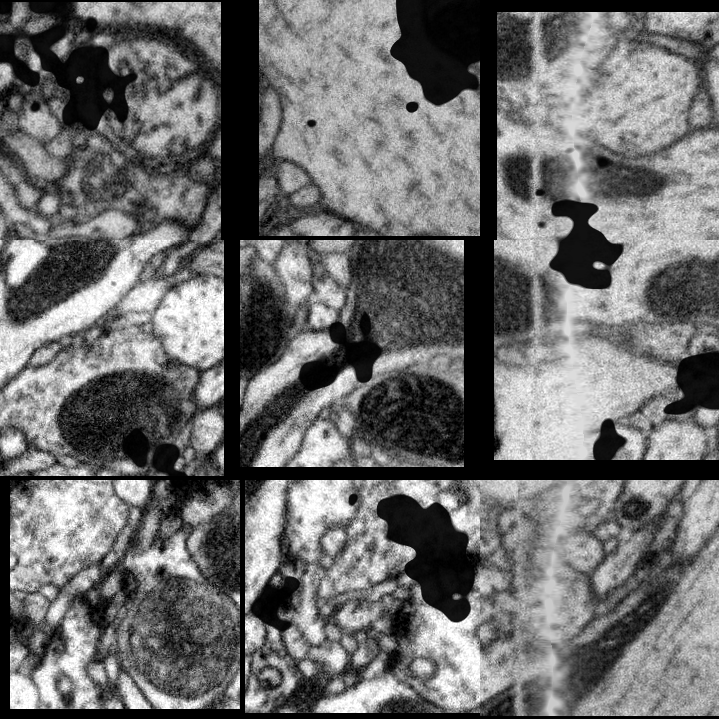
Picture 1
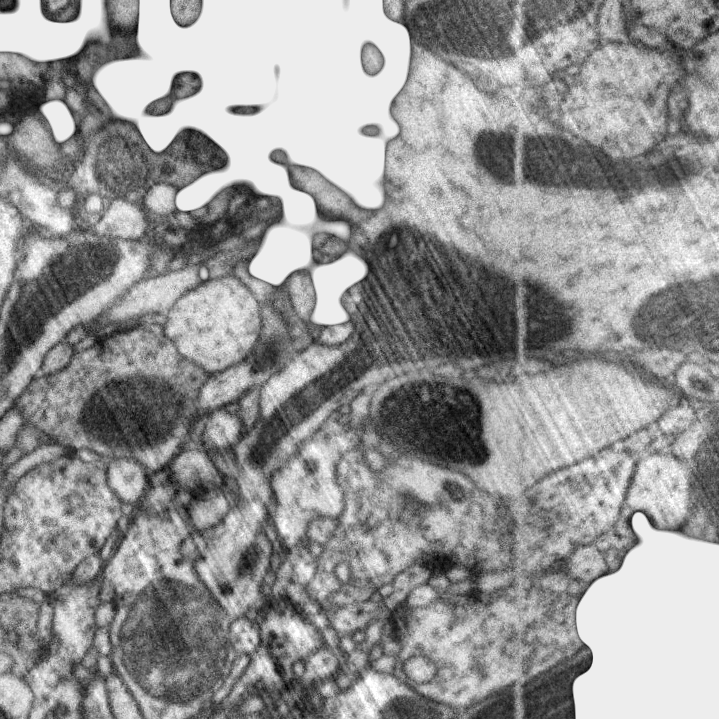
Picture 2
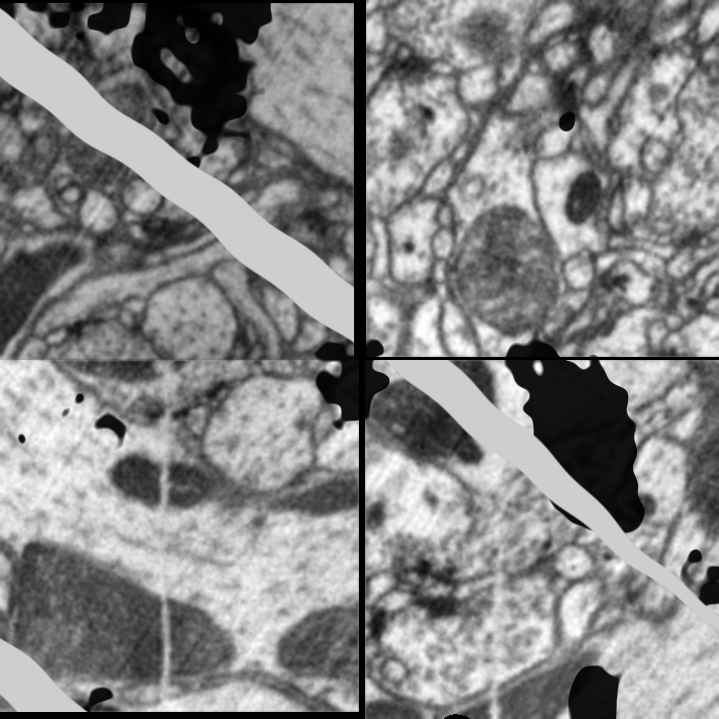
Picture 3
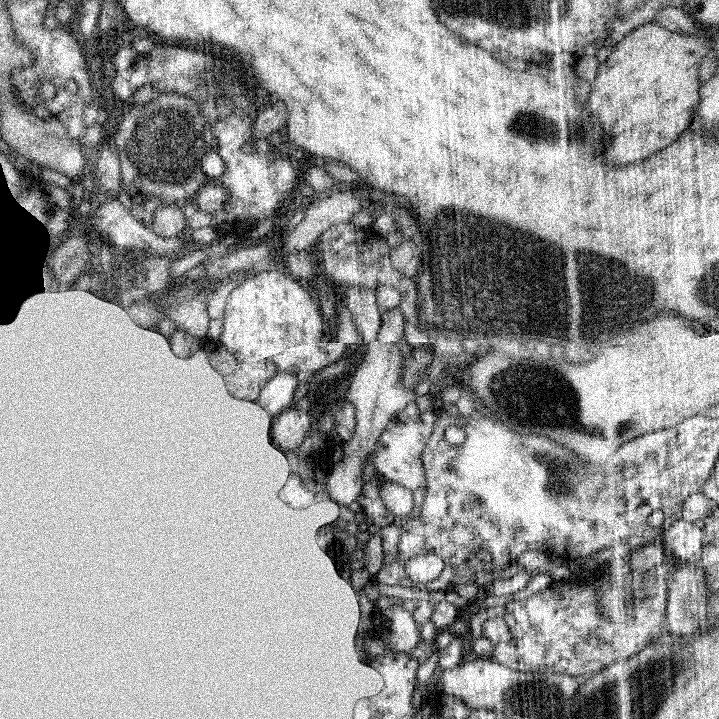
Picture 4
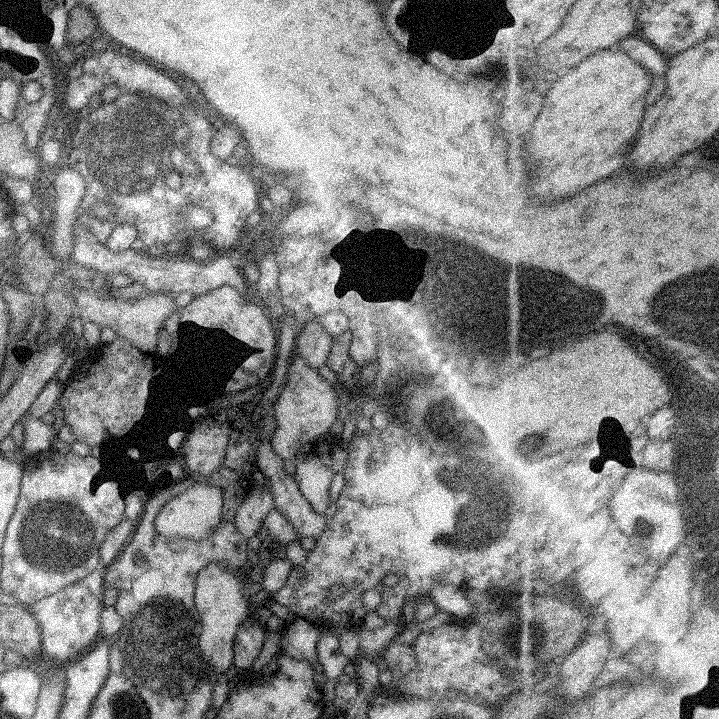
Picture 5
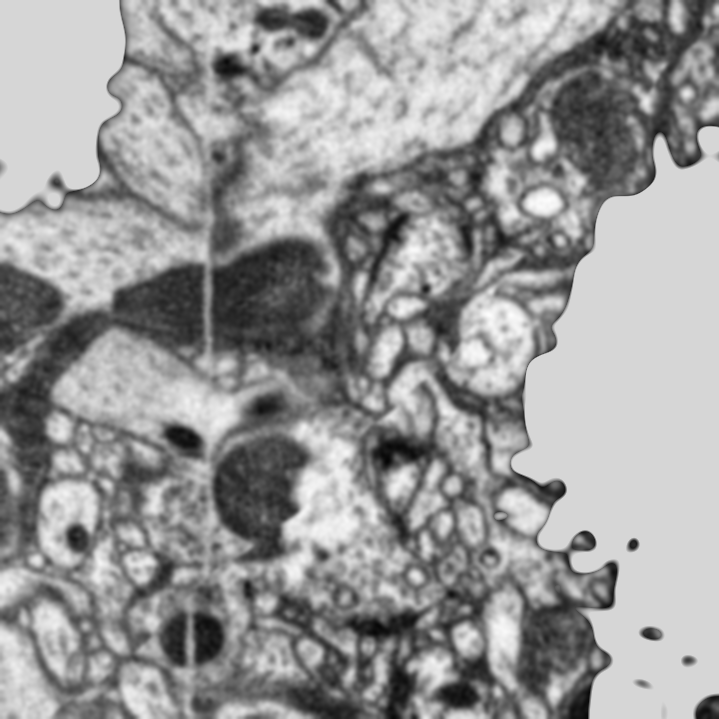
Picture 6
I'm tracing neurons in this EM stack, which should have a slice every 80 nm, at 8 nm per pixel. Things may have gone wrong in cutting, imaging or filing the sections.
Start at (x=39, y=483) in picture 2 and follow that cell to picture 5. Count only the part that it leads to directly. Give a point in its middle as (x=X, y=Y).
(x=67, y=503)

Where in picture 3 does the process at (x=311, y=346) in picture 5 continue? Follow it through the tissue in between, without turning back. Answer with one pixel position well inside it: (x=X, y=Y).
(x=279, y=304)

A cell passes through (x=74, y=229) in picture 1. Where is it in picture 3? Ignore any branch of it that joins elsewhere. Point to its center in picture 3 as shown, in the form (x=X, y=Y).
(x=97, y=215)

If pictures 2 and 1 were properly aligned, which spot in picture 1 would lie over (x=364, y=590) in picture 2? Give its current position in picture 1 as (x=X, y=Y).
(x=369, y=590)

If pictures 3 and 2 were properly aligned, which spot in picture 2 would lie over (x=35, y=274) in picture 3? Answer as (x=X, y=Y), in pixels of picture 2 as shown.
(x=56, y=286)

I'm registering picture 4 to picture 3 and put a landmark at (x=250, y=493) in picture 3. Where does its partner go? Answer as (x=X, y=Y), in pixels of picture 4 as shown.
(x=649, y=138)

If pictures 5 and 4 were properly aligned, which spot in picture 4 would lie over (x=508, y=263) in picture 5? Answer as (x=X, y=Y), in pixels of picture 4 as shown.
(x=565, y=248)

